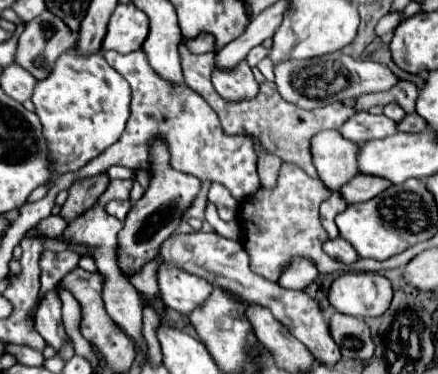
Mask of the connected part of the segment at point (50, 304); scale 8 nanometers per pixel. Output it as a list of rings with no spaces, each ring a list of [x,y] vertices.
[[[48,291],[34,317],[34,329],[40,333],[40,337],[46,341],[46,345],[54,347],[56,355],[60,355],[62,347],[68,343],[68,335],[62,325],[60,307],[62,307],[62,301],[60,301],[58,293]]]

